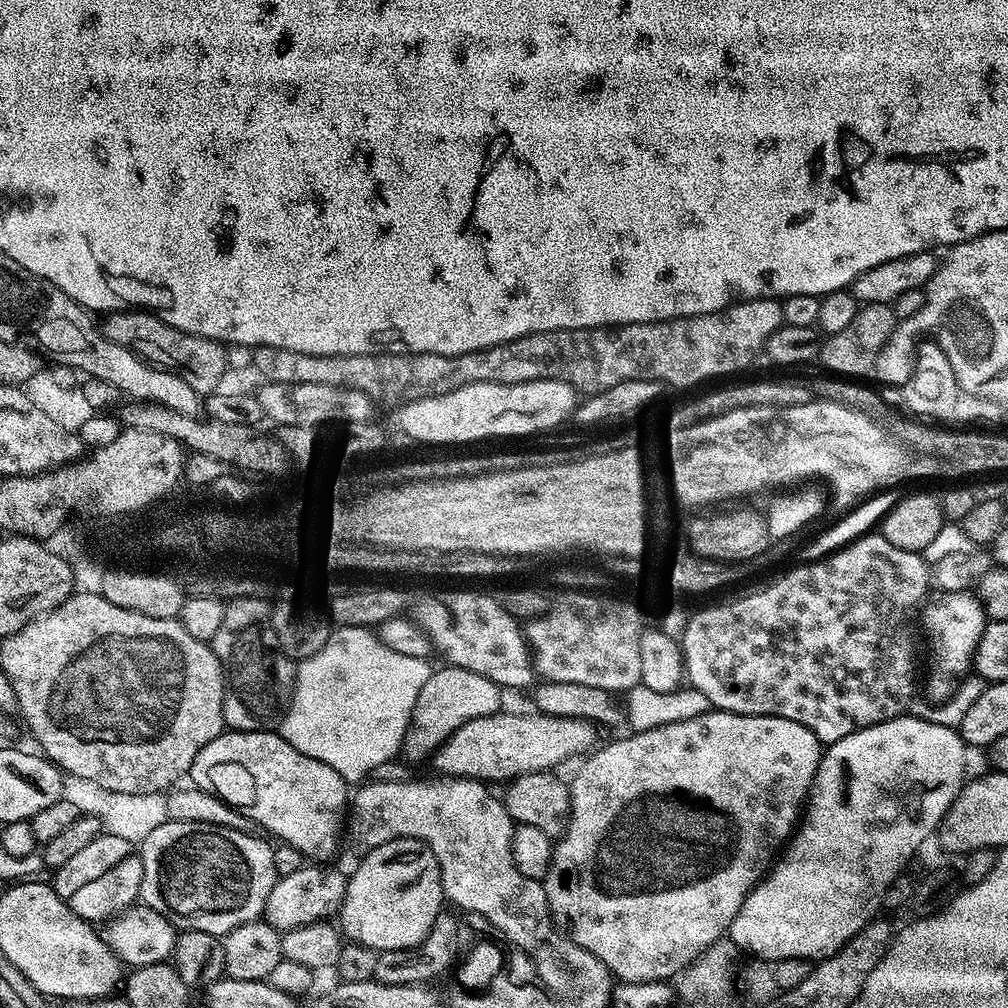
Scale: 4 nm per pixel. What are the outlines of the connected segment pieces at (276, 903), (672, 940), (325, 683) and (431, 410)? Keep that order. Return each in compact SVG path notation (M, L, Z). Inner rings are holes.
M305 866L294 870L294 874L279 877L266 900L263 919L277 932L283 934L311 924L319 924L335 917L344 905L344 895L348 890L345 873L332 866Z
M711 710L685 721L670 722L645 732L632 732L608 743L612 744L605 748L597 747L587 757L589 760L577 770L576 777L570 780L572 814L568 819L568 831L555 845L552 865L542 883L553 915L561 921L568 920L567 931L572 940L590 950L594 958L608 967L613 977L630 984L645 984L650 980L668 982L673 979L672 975L675 977L682 973L727 933L738 910L742 910L742 902L746 902L748 893L764 879L770 865L785 847L801 819L808 793L812 791L812 779L820 765L822 745L813 732L806 730L806 726L790 722L790 718L743 716L719 710Z
M343 625L336 629L318 654L296 664L294 694L288 711L278 725L278 731L286 742L290 742L290 746L294 746L294 750L306 754L306 758L318 758L318 762L326 762L330 770L338 770L343 780L356 786L367 781L375 768L401 755L414 704L432 668L425 660L392 650L371 627Z
M531 380L517 384L474 382L458 386L446 394L434 394L417 400L406 400L395 410L396 424L412 440L420 444L472 444L475 440L488 440L491 436L532 436L535 432L548 432L564 419L571 417L578 405L578 393L561 380Z

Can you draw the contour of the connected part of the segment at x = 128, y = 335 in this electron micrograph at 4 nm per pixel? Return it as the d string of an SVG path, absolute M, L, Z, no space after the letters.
M147 310L120 311L124 312L116 312L113 316L105 315L104 324L102 320L102 331L110 342L130 350L141 360L146 360L169 372L175 372L202 398L212 395L221 387L219 384L223 382L224 375L229 375L230 372L224 353L225 345L210 338L186 334L162 322Z

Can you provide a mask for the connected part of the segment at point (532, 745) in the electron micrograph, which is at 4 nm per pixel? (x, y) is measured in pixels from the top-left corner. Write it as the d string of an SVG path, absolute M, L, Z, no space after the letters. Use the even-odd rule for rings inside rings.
M501 710L495 716L474 718L436 749L430 763L444 778L511 782L522 774L555 769L555 764L562 763L567 756L575 752L587 753L597 743L597 729L586 720L531 715L519 716L516 712Z

